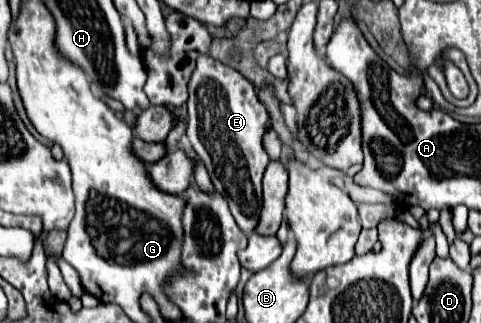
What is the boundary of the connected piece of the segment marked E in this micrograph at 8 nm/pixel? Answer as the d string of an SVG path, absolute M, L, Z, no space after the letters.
M201 55L189 79L187 99L187 137L203 159L213 187L227 197L237 225L251 233L261 211L261 177L269 157L261 145L267 131L267 109L257 99L253 85L233 67Z

